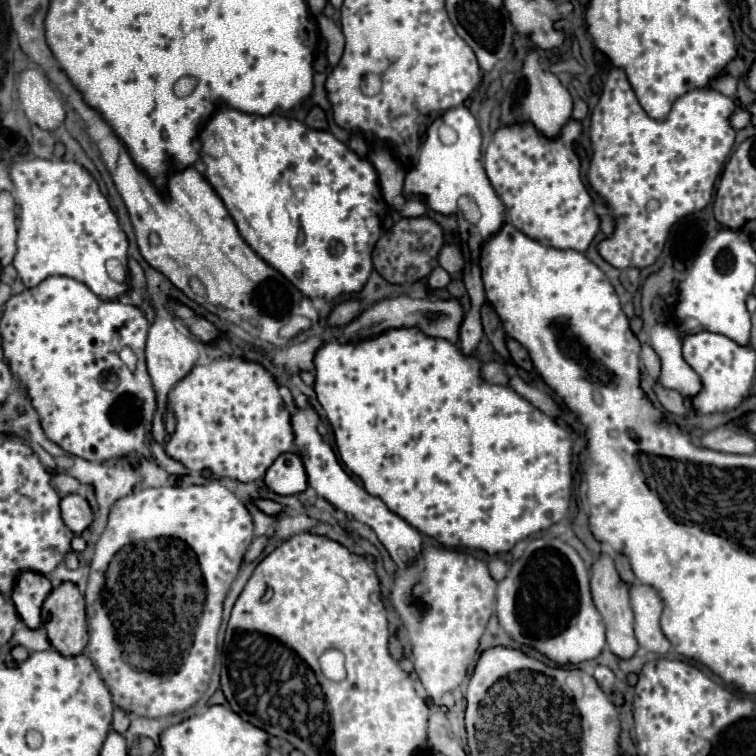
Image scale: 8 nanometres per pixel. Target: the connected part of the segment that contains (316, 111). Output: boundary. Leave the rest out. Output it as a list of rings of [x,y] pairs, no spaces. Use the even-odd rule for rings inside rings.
[[[312,107],[306,115],[306,125],[312,127],[312,129],[328,129],[328,123],[324,119],[324,111],[320,107]]]

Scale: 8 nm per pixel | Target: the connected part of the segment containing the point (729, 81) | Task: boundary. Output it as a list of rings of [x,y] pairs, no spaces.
[[[724,74],[712,80],[710,86],[726,96],[734,96],[737,91],[738,80],[729,74]]]

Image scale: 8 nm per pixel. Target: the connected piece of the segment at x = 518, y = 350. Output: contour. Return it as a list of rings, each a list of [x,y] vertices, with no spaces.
[[[508,339],[508,341],[506,341],[506,345],[508,345],[510,357],[512,357],[512,361],[514,361],[514,365],[516,365],[516,367],[520,367],[520,369],[524,369],[524,371],[534,371],[528,351],[526,351],[518,341]]]

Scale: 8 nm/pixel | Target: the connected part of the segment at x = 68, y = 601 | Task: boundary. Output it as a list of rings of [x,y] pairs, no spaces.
[[[62,583],[50,591],[42,605],[42,625],[54,649],[64,655],[82,653],[88,645],[86,605],[74,583]]]

